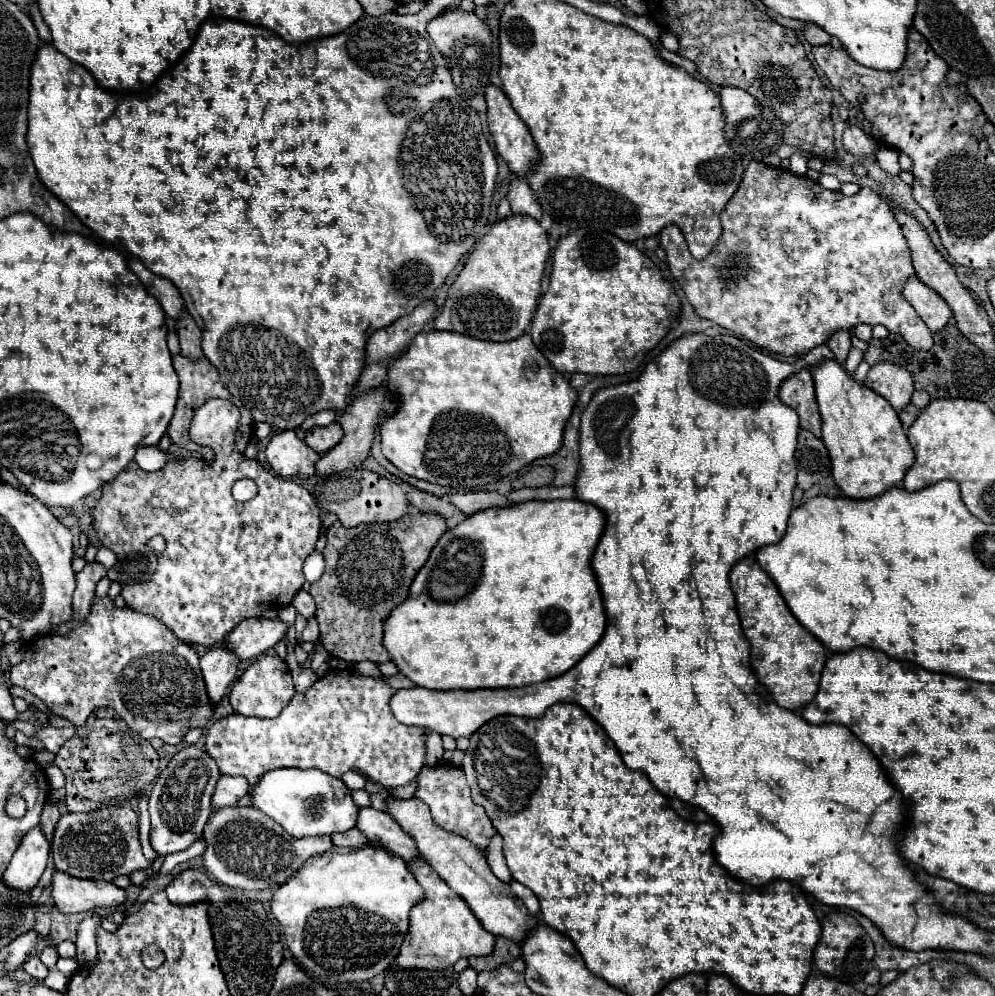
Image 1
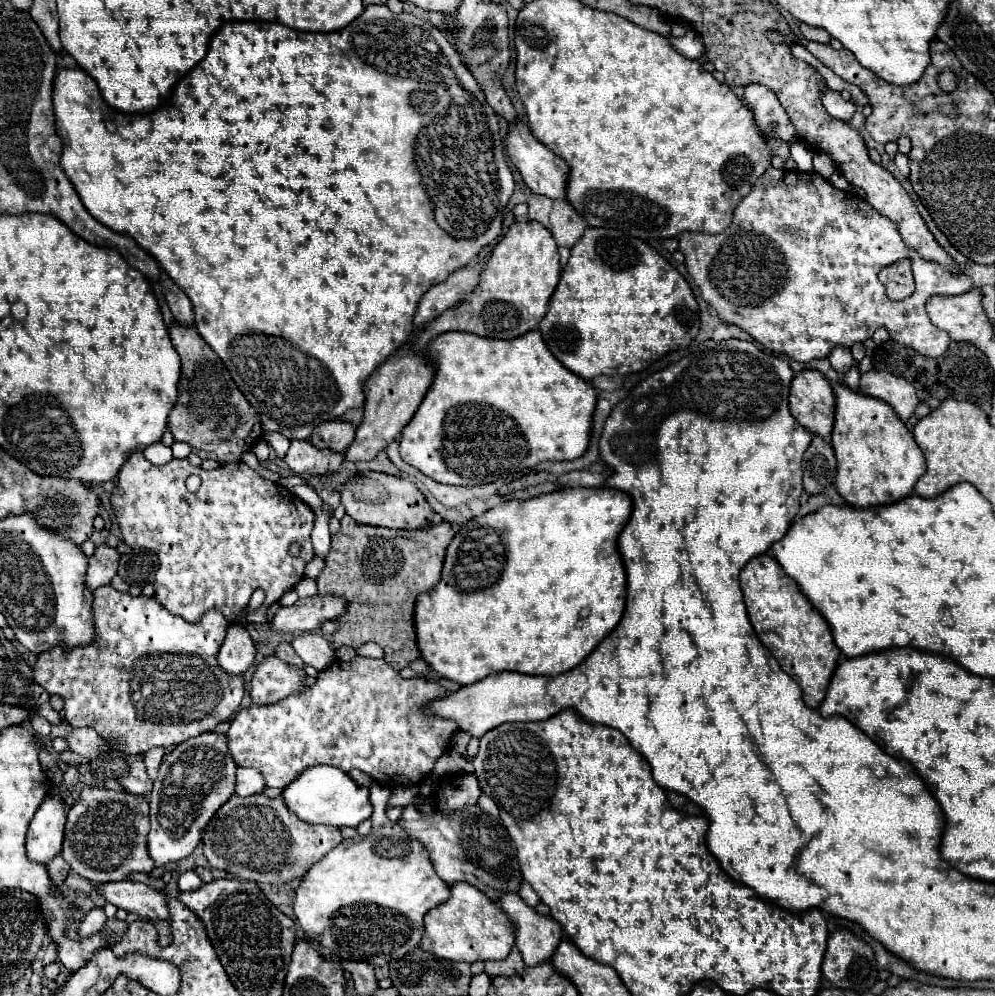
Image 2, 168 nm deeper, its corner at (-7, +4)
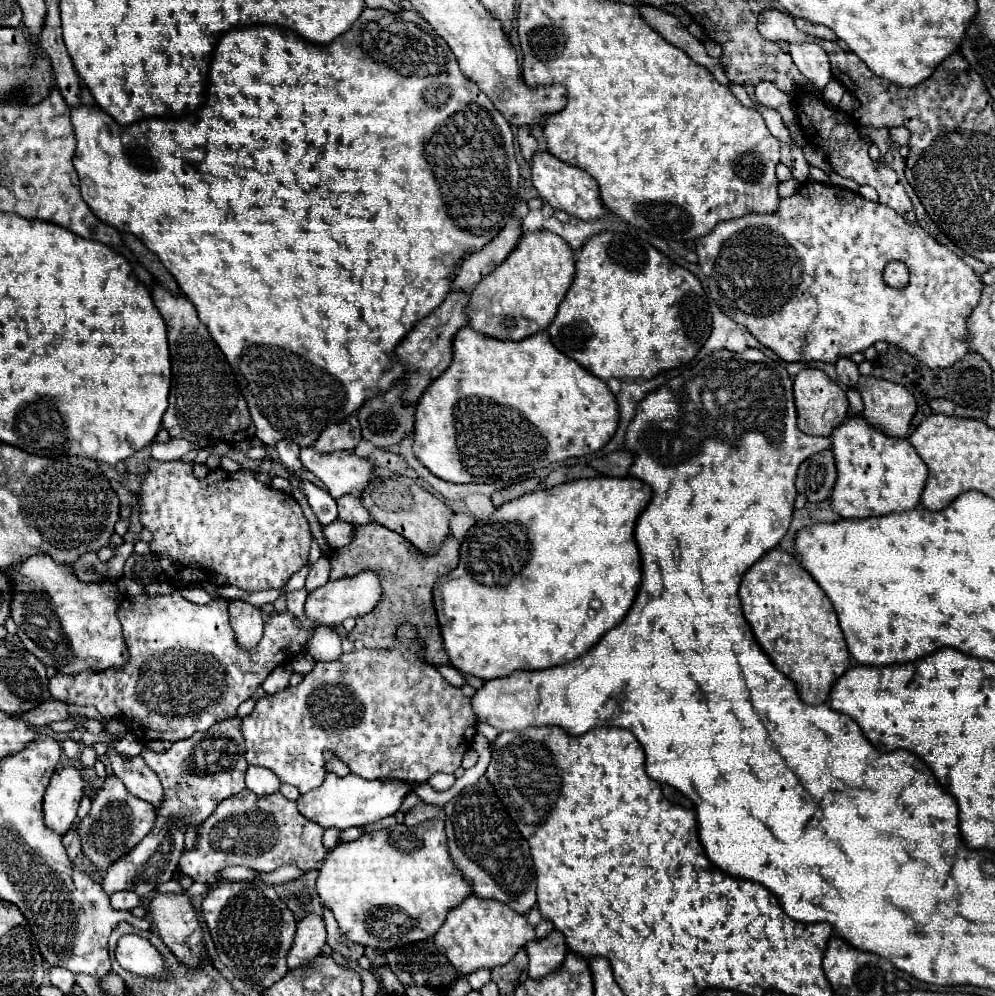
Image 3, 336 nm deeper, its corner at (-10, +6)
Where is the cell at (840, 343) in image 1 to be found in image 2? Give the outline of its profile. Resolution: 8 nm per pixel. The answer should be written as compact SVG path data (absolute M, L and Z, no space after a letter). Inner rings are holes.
M837 345L837 347L831 351L829 361L831 361L831 365L833 365L833 369L835 369L837 373L847 373L847 371L855 365L855 361L853 361L853 357L851 357L851 351L849 351L847 347L841 347L841 345Z

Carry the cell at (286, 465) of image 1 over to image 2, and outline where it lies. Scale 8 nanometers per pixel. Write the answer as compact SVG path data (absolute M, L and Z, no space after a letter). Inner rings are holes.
M291 441L291 447L285 455L285 463L293 473L303 475L327 475L341 467L345 461L343 453L335 453L329 449L317 449L309 441Z

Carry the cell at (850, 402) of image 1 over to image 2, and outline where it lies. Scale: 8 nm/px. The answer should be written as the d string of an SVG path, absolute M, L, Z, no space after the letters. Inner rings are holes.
M835 387L835 425L831 445L837 457L835 487L847 505L869 509L889 505L911 495L915 483L925 473L925 457L915 443L911 431L901 423L895 411L879 401L851 391L849 387Z

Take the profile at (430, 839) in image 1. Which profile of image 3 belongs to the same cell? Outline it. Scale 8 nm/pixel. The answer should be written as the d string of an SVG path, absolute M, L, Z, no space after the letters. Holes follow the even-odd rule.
M550 931L544 939L530 941L526 945L526 951L530 957L528 975L532 979L540 979L548 975L552 969L560 967L560 961L564 961L568 953L568 945L560 931Z

